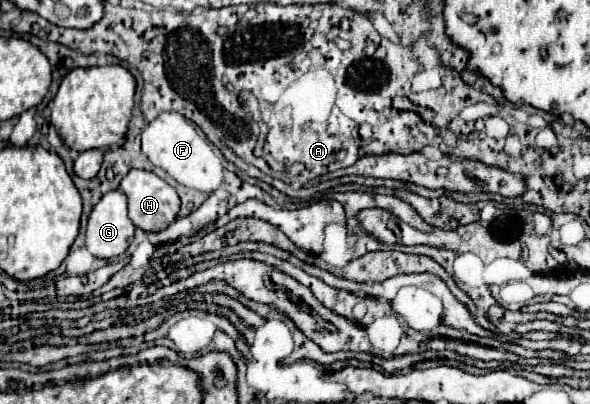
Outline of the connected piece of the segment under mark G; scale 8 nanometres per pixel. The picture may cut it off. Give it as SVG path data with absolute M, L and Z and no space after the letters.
M121 190L101 196L93 206L87 222L87 250L97 258L113 258L123 254L133 240L135 226L127 218L127 198Z

